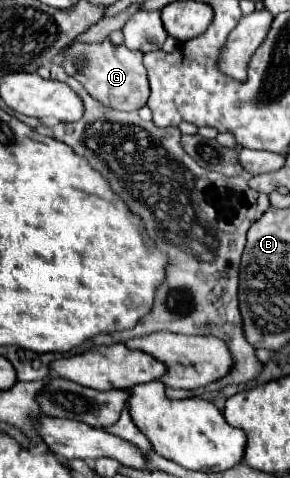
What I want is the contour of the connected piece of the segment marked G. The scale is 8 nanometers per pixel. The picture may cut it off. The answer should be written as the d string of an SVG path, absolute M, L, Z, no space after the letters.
M103 39L101 43L73 41L61 53L61 67L105 107L119 111L139 111L149 99L149 81L143 65L143 53L131 51L125 45L113 45L109 39Z

